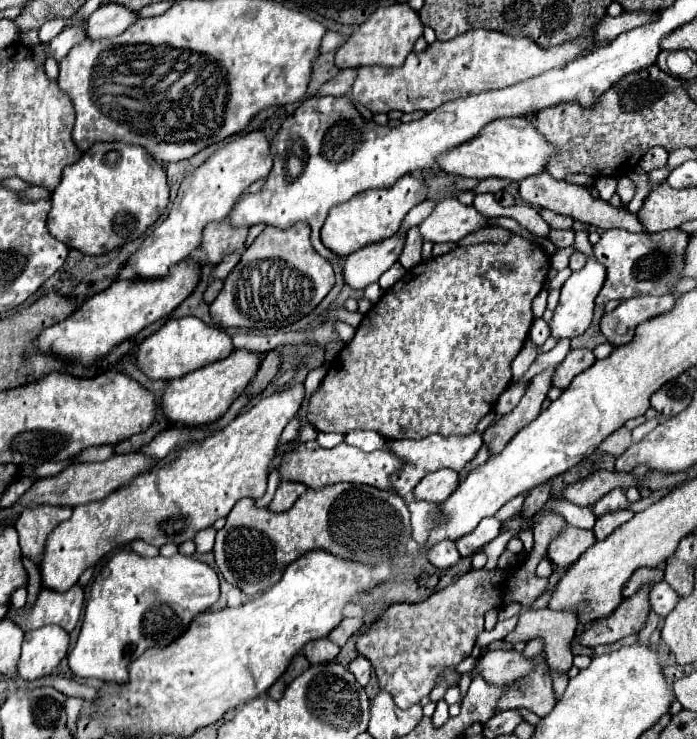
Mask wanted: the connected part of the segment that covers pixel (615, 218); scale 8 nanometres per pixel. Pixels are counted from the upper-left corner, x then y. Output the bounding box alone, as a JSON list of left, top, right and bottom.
[520,171,646,233]

